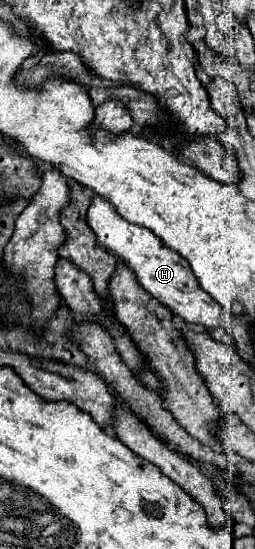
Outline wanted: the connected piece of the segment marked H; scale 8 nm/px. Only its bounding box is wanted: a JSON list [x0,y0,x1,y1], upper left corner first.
[88,196,220,330]

